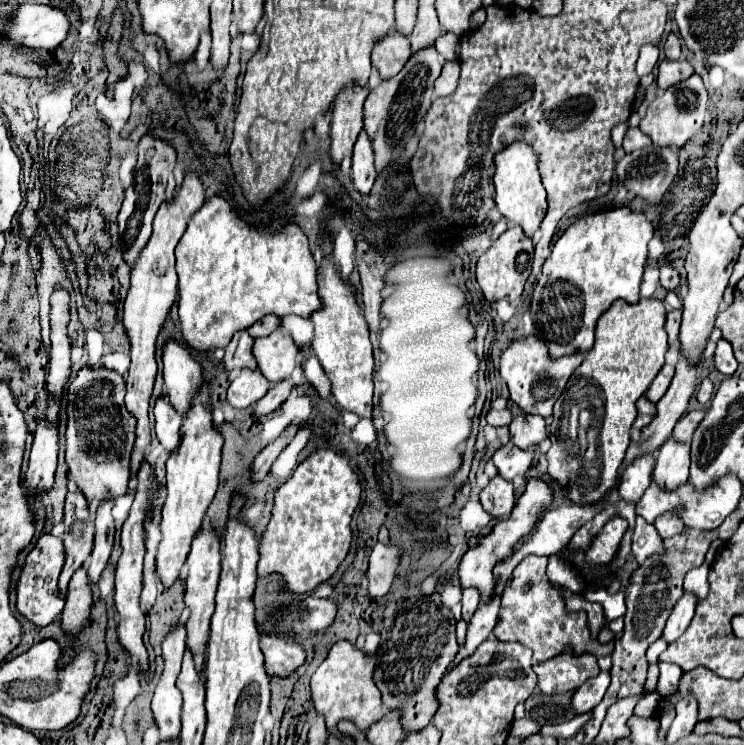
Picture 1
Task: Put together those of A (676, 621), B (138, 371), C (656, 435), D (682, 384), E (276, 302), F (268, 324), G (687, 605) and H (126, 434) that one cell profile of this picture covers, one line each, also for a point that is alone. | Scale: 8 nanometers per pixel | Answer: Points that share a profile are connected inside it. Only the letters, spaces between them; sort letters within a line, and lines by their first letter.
A G
B
C D
E
F
H

